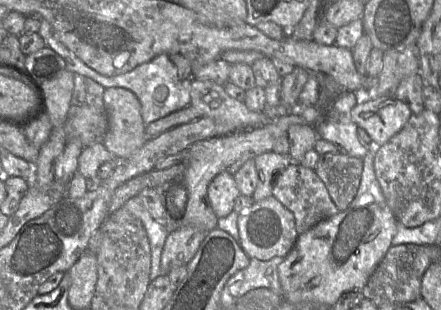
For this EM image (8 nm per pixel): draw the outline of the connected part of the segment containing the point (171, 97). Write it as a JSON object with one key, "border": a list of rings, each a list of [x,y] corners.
{"border":[[[41,18],[40,21],[41,27],[38,31],[39,35],[45,41],[46,46],[64,59],[66,69],[74,74],[80,74],[93,79],[105,89],[110,87],[119,87],[132,91],[140,101],[141,115],[146,125],[190,105],[191,79],[182,80],[178,77],[177,69],[170,61],[167,54],[158,55],[150,61],[142,63],[128,72],[105,76],[88,67],[73,52],[59,42],[54,37],[52,28],[47,20]]]}

